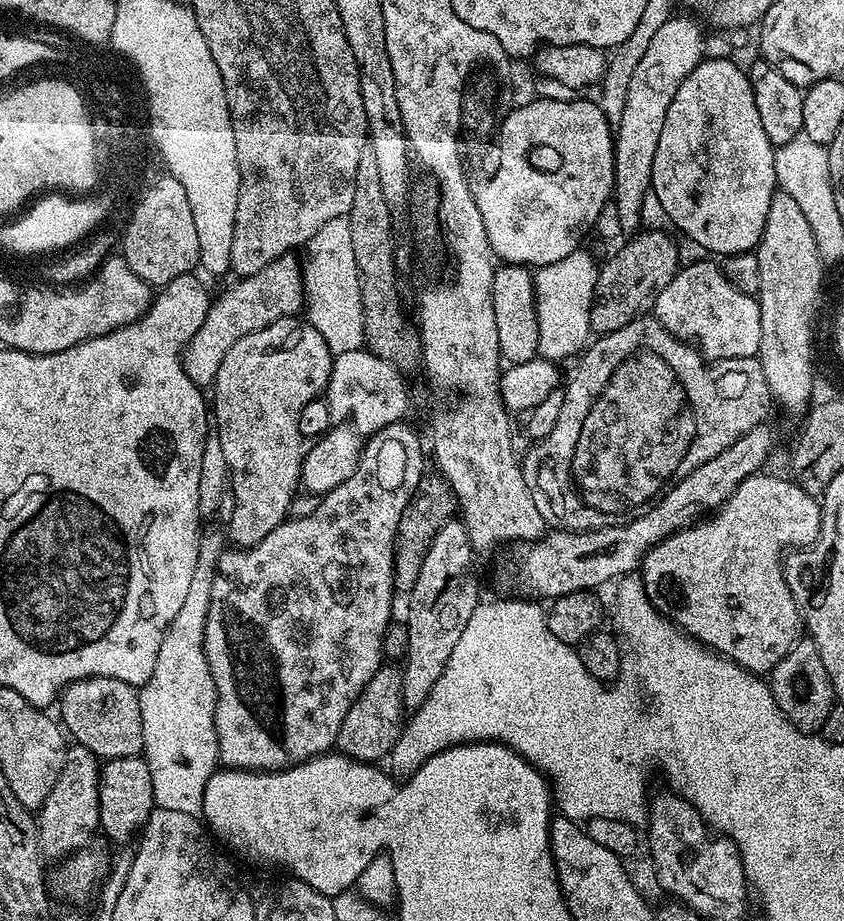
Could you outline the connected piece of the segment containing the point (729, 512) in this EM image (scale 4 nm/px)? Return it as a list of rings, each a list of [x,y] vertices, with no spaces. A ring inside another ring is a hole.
[[[764,475],[747,476],[726,503],[707,518],[701,518],[681,532],[653,544],[638,565],[642,583],[649,593],[655,594],[660,584],[667,580],[676,583],[681,604],[674,620],[681,632],[687,632],[704,647],[757,674],[771,673],[772,667],[802,636],[800,607],[784,581],[785,569],[780,568],[780,555],[791,544],[796,548],[814,544],[820,532],[819,499],[791,479]]]

